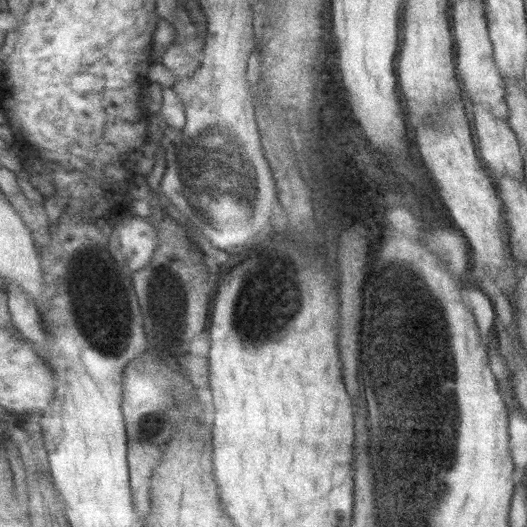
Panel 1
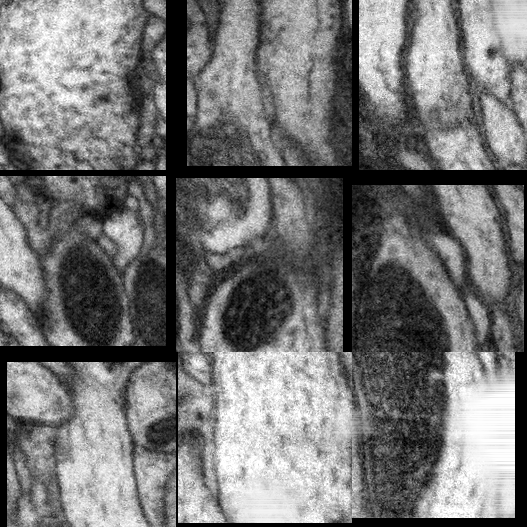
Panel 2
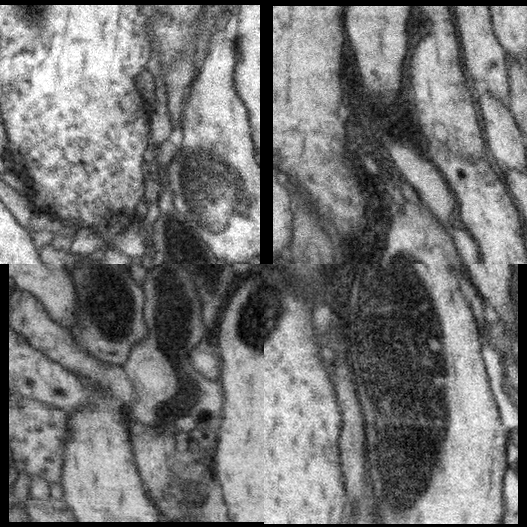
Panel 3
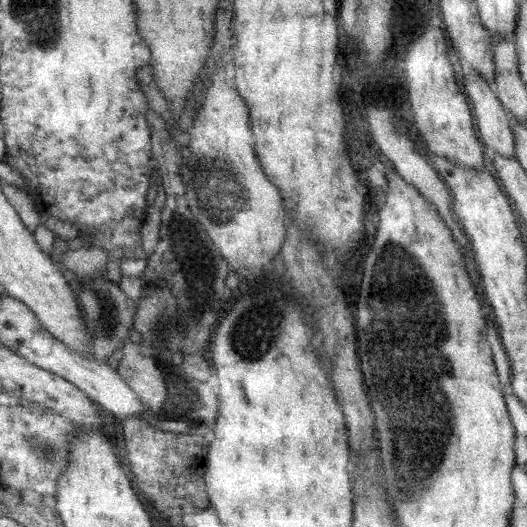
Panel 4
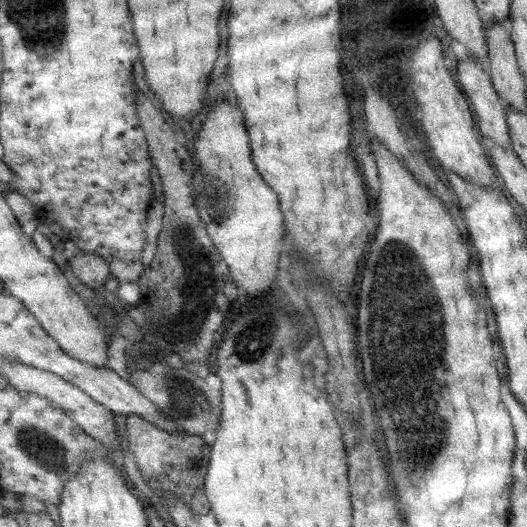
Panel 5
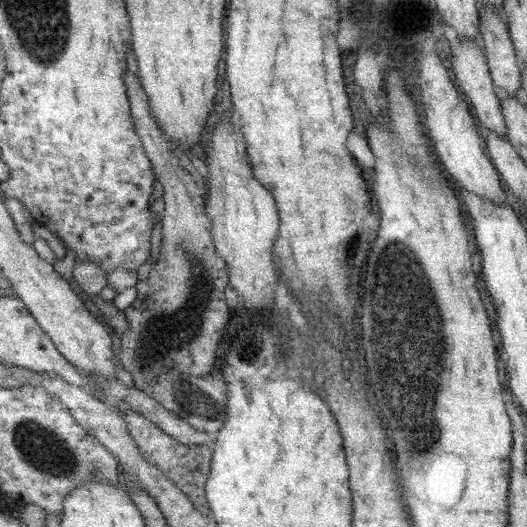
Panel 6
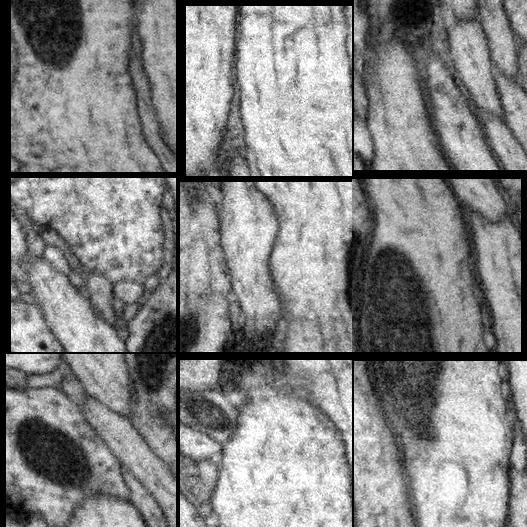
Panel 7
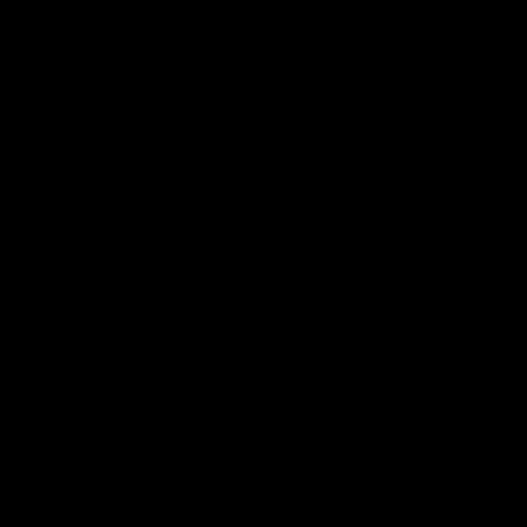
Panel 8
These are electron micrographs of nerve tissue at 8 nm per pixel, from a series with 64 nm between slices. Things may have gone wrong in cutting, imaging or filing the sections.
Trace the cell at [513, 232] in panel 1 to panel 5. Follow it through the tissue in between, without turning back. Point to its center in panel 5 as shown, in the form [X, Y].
[525, 191]

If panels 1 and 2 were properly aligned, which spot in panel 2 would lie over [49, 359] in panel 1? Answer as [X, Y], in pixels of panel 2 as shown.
[56, 369]

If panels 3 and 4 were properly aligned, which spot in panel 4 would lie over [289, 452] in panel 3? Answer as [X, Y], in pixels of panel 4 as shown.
[298, 456]

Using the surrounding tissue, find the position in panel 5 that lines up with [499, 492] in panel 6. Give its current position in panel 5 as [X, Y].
[499, 492]

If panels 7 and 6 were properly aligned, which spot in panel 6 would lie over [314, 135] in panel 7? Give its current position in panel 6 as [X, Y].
[304, 130]

